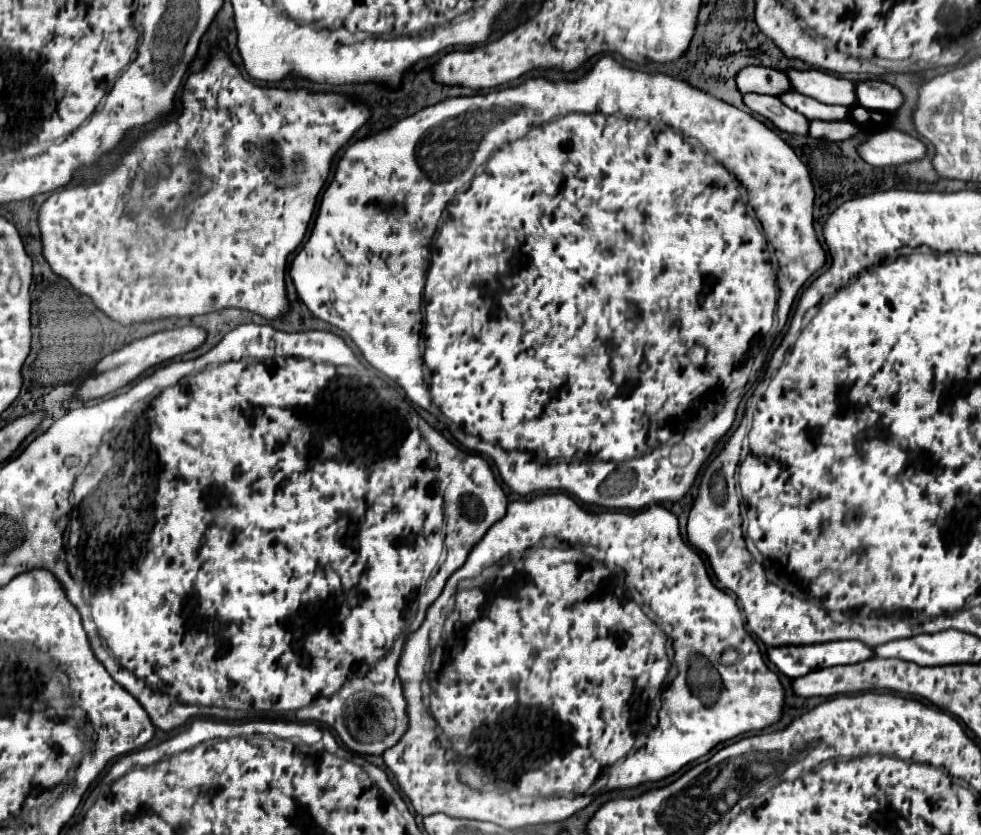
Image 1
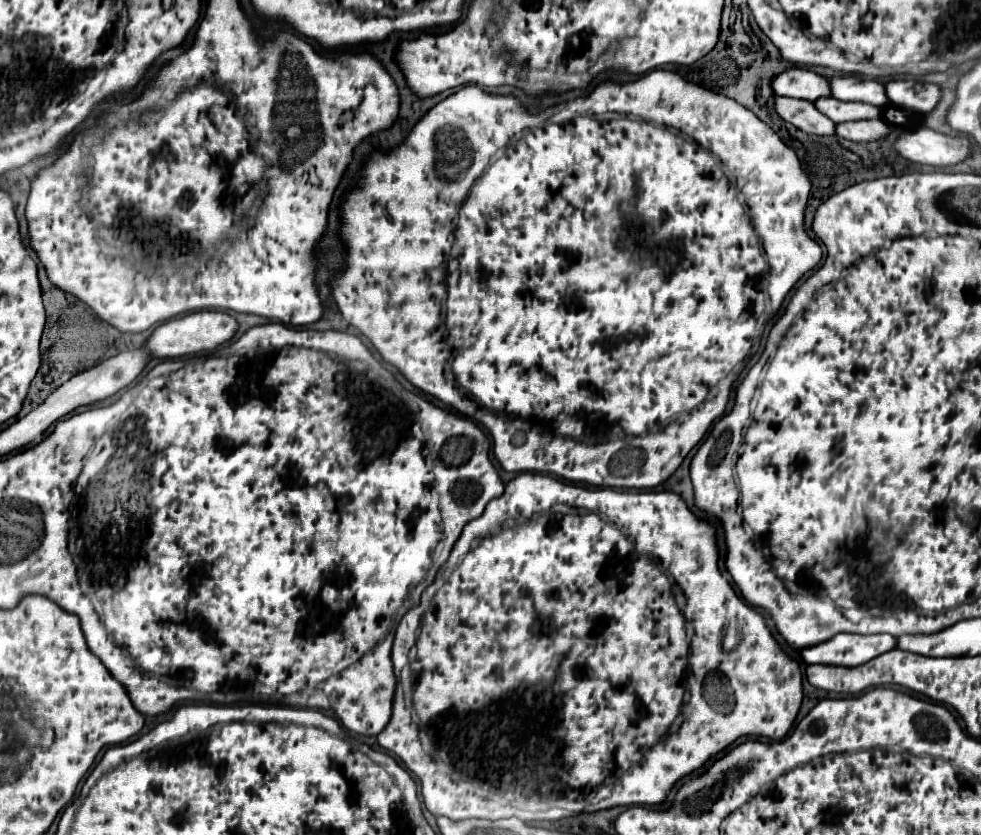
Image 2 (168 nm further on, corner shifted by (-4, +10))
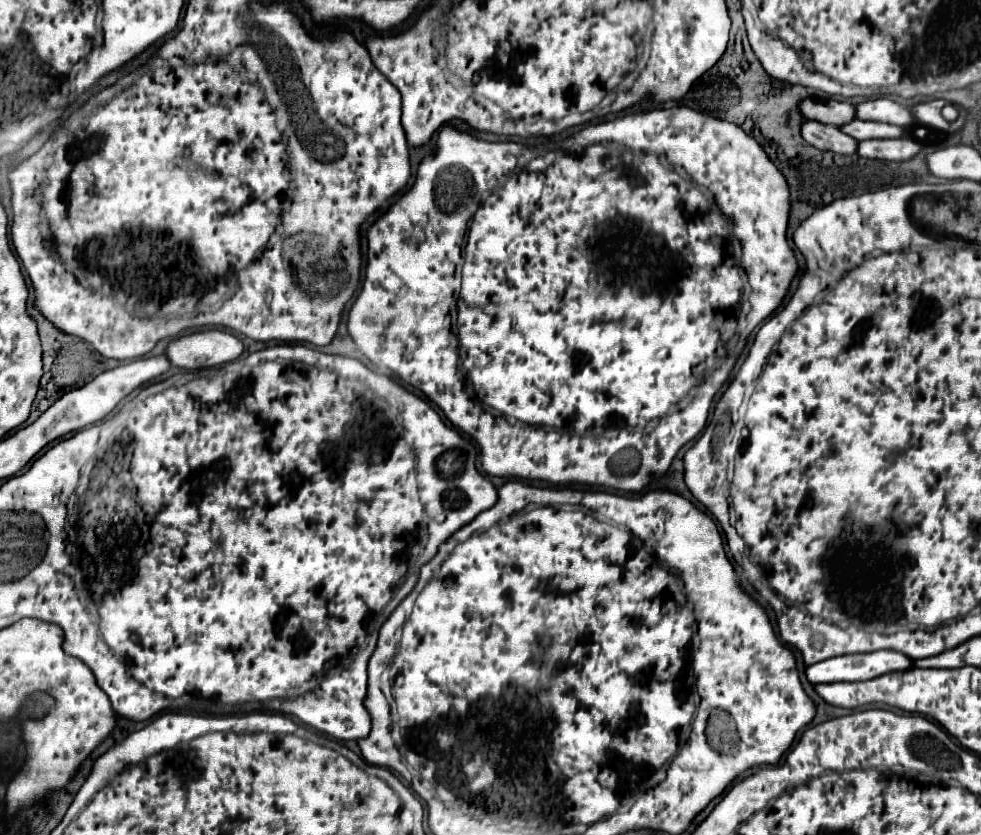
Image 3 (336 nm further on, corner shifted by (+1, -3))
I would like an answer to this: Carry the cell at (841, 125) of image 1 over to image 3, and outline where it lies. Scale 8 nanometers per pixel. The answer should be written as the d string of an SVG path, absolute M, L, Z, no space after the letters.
M885 138L885 140L863 140L857 144L857 154L863 158L879 160L909 160L921 150L921 144L911 138Z

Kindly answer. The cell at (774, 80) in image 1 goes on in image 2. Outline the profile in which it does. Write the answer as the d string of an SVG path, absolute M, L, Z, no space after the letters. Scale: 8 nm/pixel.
M788 69L782 75L772 79L772 89L780 97L806 99L810 103L820 97L830 97L830 83L822 75L808 69Z

